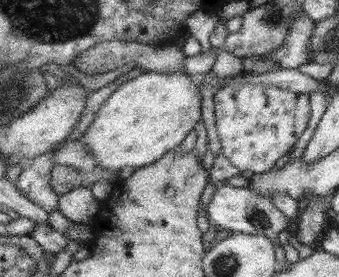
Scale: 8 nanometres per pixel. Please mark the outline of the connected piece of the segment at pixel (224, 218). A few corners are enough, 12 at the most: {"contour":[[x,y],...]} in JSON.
{"contour":[[219,185],[208,208],[217,226],[278,240],[290,226],[272,198]]}

